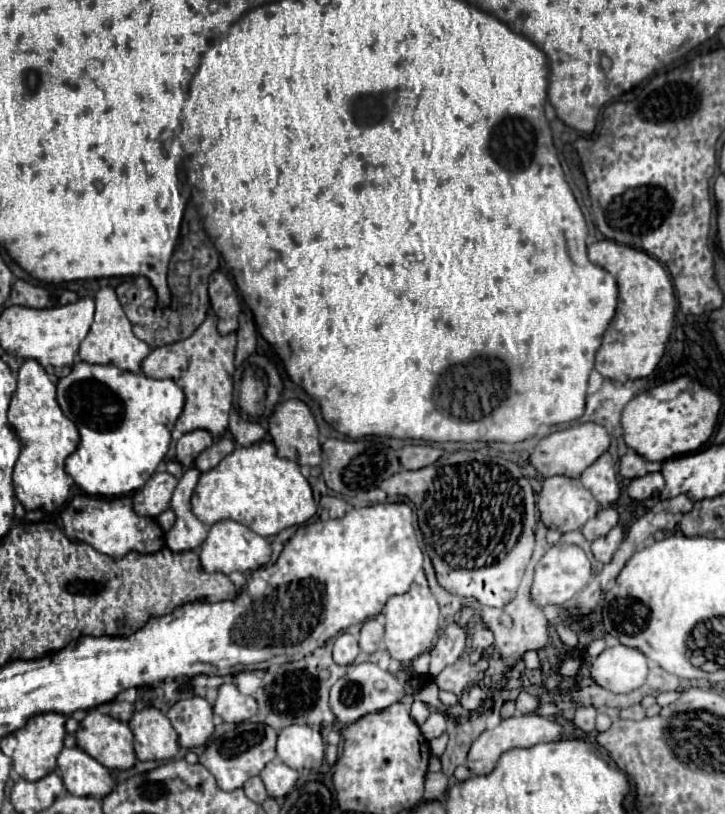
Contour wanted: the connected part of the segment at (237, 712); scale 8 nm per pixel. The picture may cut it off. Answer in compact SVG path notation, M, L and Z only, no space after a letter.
M223 684L219 688L213 712L221 716L225 722L239 724L249 720L257 712L257 700L253 696L241 694L235 684Z

